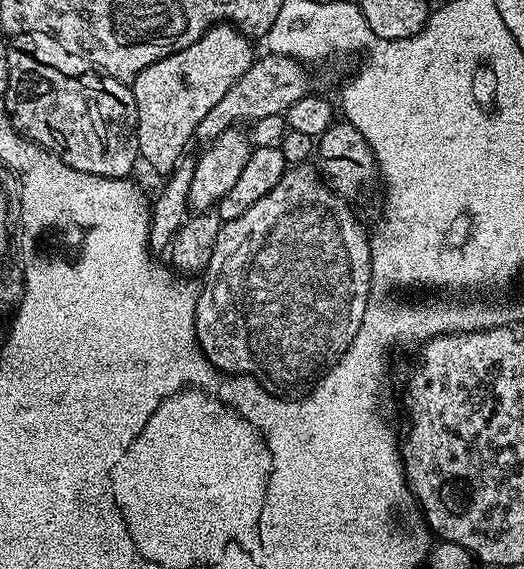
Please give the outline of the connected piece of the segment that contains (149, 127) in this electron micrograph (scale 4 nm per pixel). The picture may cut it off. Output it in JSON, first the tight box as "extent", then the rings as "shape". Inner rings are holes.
{"extent":[130,24,257,174],"shape":[[[215,24],[205,34],[201,34],[201,38],[193,42],[193,46],[177,50],[169,54],[169,58],[161,58],[153,62],[153,66],[145,66],[145,70],[137,74],[130,90],[137,102],[137,142],[144,165],[147,163],[153,171],[163,174],[170,174],[174,170],[175,164],[188,151],[187,143],[195,140],[195,131],[201,118],[205,118],[209,109],[221,102],[221,97],[229,91],[229,86],[233,86],[233,82],[237,82],[237,78],[241,78],[241,74],[245,74],[245,70],[249,70],[249,66],[256,60],[257,52],[251,49],[251,44],[249,37],[239,29],[232,28],[229,24]]]}

